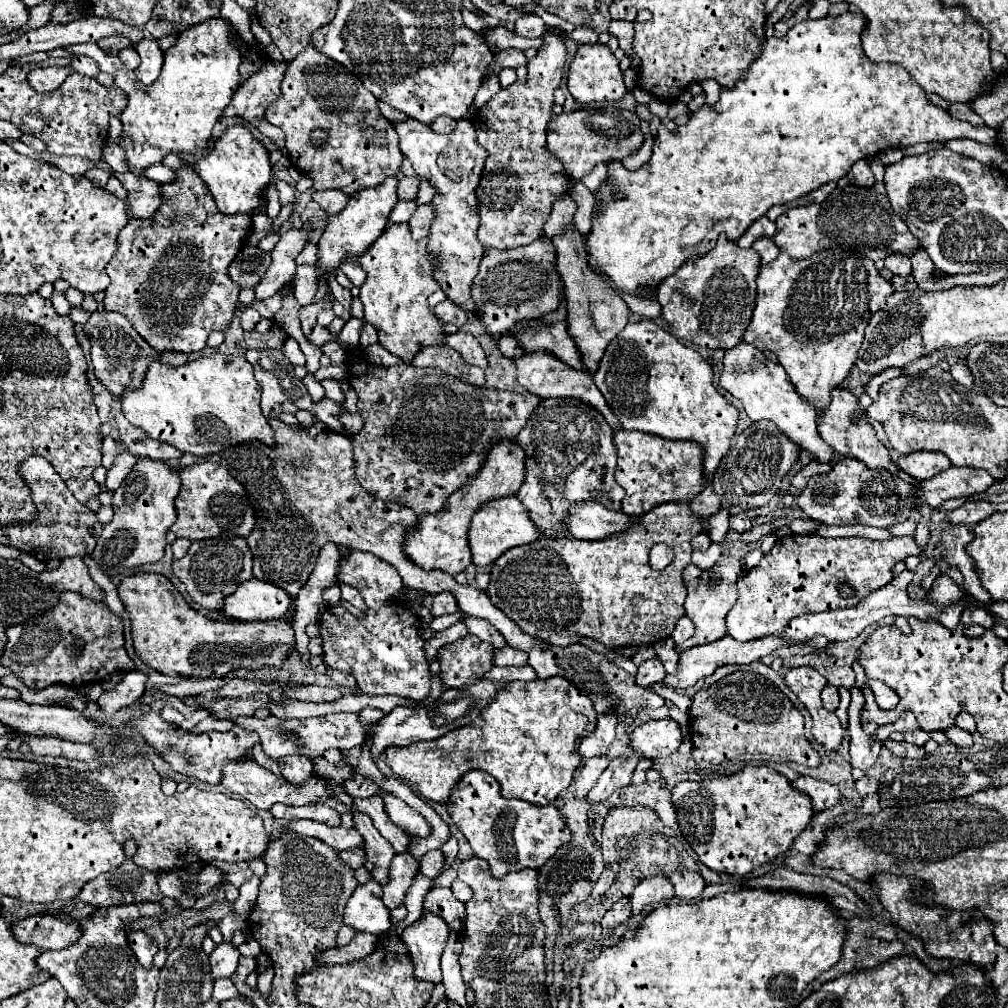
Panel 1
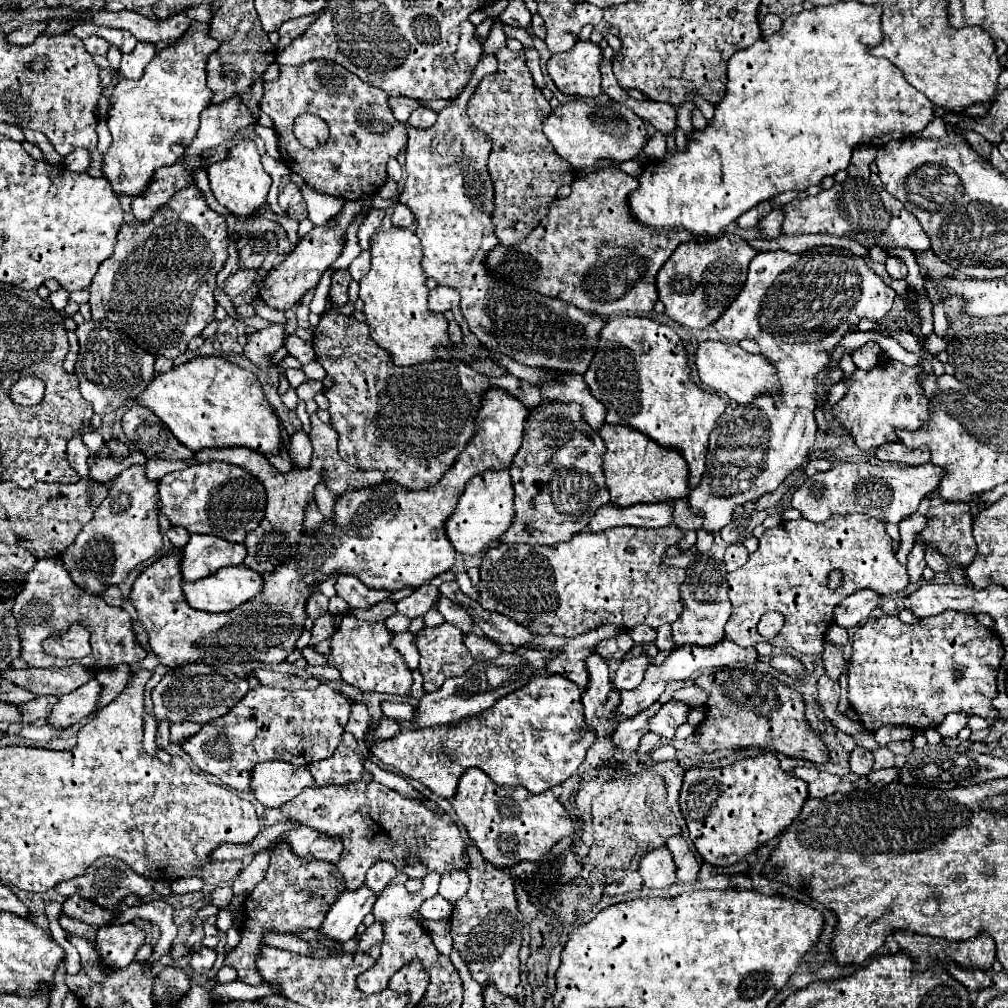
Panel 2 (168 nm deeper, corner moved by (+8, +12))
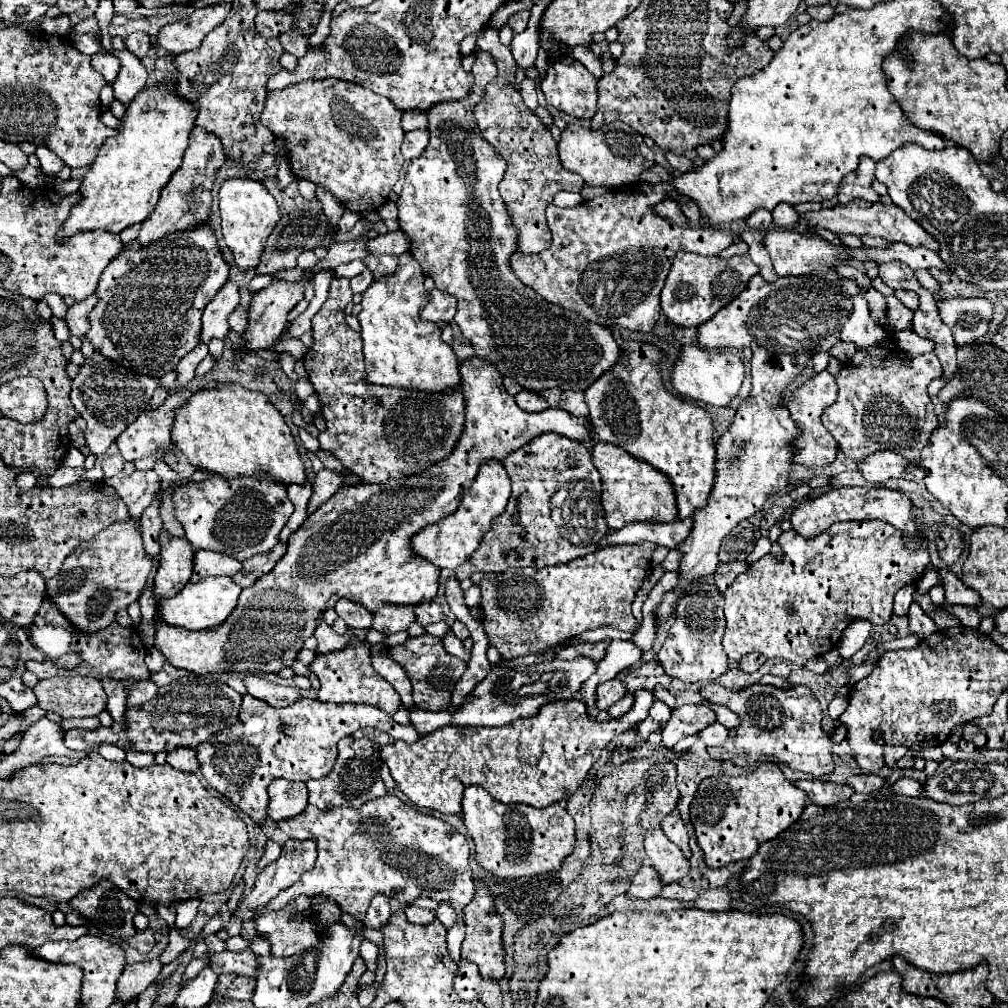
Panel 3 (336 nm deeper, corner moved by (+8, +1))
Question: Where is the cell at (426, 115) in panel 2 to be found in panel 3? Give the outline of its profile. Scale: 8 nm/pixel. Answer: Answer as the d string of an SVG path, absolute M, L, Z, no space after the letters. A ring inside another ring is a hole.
M412 130L404 134L402 154L406 160L412 160L418 158L426 146L428 146L428 130Z

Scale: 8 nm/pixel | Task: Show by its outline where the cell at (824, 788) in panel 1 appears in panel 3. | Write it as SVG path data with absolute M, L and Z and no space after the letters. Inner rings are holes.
M798 780L794 782L794 786L802 788L808 794L808 800L816 806L834 806L842 800L848 800L854 794L850 786L840 786L822 780Z

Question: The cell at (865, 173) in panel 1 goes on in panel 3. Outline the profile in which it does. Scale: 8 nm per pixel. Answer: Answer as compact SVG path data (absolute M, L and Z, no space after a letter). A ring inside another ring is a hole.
M862 156L856 172L846 176L846 180L842 180L842 184L840 184L840 192L838 192L840 204L848 204L854 198L862 198L868 202L878 200L878 194L872 190L874 166L876 166L876 162L872 158Z

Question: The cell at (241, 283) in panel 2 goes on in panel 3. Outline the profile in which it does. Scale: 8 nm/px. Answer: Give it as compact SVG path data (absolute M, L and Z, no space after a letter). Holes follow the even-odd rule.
M228 280L218 296L206 306L206 312L202 316L202 344L208 344L212 338L224 338L230 330L228 326L228 314L234 312L234 308L240 304L240 290L238 284Z

